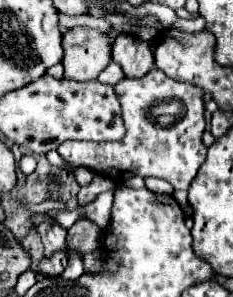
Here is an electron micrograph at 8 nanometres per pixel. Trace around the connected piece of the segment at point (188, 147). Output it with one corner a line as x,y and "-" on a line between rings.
152,68
146,76
136,80
122,78
114,88
122,106
126,136
118,142
64,142
58,148
62,160
72,168
86,166
114,182
128,176
156,176
168,180
174,190
188,190
208,152
202,142
206,130
204,92
192,84
180,84
168,78
158,68

